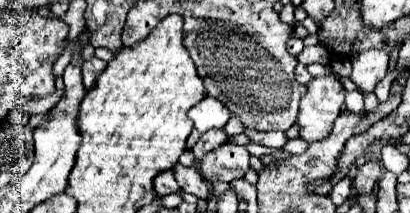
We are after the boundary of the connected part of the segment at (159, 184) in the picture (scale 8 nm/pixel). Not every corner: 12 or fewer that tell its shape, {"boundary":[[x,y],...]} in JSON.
{"boundary":[[172,170],[156,176],[154,192],[166,196],[178,192]]}

